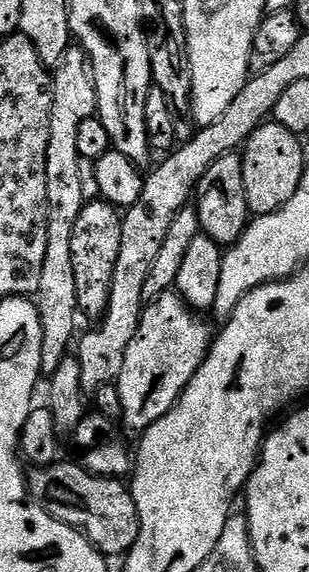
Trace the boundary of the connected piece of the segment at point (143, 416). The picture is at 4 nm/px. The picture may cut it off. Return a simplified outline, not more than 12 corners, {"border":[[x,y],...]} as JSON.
{"border":[[174,291],[143,308],[116,382],[127,434],[177,403],[212,329]]}

